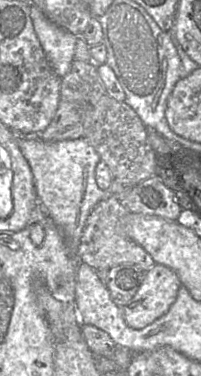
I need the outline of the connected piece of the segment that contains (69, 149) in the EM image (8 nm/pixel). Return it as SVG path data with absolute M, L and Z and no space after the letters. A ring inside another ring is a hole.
M83 138L55 142L17 139L17 143L31 168L40 205L59 228L71 255L77 257L83 229L90 212L109 194L108 191L101 190L96 182L95 169L101 157Z

